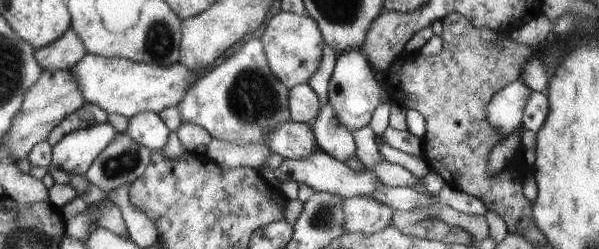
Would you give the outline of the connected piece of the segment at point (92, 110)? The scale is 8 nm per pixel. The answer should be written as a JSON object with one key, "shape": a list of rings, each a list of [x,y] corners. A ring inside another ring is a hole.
{"shape":[[[88,102],[84,107],[75,111],[70,117],[60,124],[48,139],[48,143],[55,146],[63,137],[69,133],[78,131],[84,128],[94,127],[100,123],[110,122],[110,114],[104,107],[96,105],[96,103]]]}

